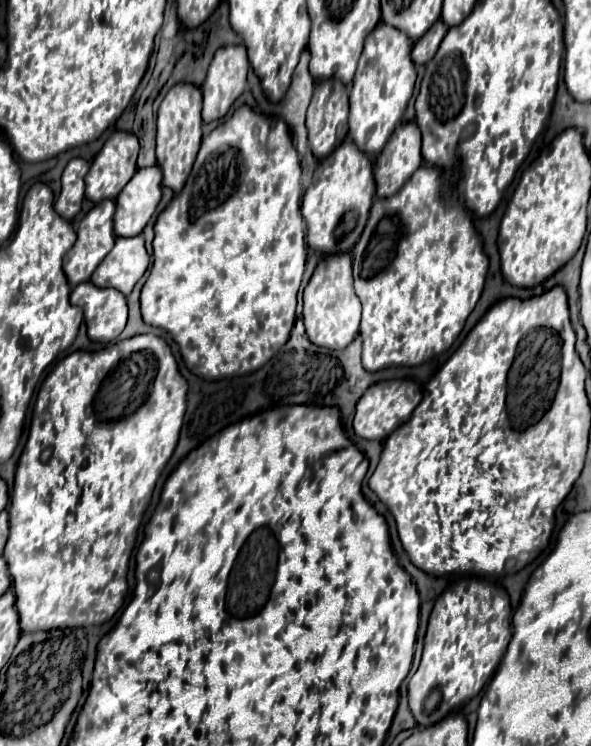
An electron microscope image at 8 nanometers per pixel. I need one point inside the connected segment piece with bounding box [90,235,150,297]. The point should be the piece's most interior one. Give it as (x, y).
(127, 262)

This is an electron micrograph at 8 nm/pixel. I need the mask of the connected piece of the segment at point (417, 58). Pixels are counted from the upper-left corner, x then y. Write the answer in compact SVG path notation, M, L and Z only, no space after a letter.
M436 21L428 29L428 33L420 41L416 41L416 45L412 49L412 59L416 65L426 65L436 55L446 31L448 31L448 25L444 25L442 21Z

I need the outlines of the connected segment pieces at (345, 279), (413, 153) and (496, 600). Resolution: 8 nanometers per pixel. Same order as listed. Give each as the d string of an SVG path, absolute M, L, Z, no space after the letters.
M328 255L322 259L304 289L304 327L308 339L318 347L344 349L348 347L360 327L360 299L354 293L352 259L344 255Z
M414 121L396 127L396 131L392 133L390 141L382 149L374 165L374 181L378 197L394 195L424 163L420 155L420 143L422 135Z
M470 577L456 581L436 599L428 621L422 661L408 683L410 711L420 727L438 723L482 691L510 643L510 615L506 589L486 579Z

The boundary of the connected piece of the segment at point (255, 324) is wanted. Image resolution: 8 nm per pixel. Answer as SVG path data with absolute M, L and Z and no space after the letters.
M242 105L234 111L234 115L216 127L208 137L204 137L192 173L188 177L186 187L170 201L170 205L158 215L156 221L156 237L154 237L154 265L150 271L150 277L146 279L140 295L142 303L142 315L148 325L160 327L168 331L174 341L180 347L182 359L188 369L202 377L202 379L222 379L222 377L236 377L236 375L248 375L262 365L266 365L280 347L288 341L290 331L296 320L296 295L302 283L304 263L306 263L306 235L304 235L304 217L300 213L300 199L302 199L302 183L300 183L300 159L298 151L292 145L292 137L288 131L288 125L282 119L264 117L254 113L250 107Z

